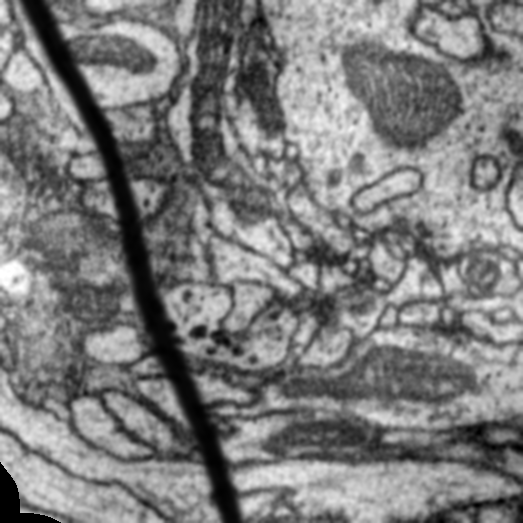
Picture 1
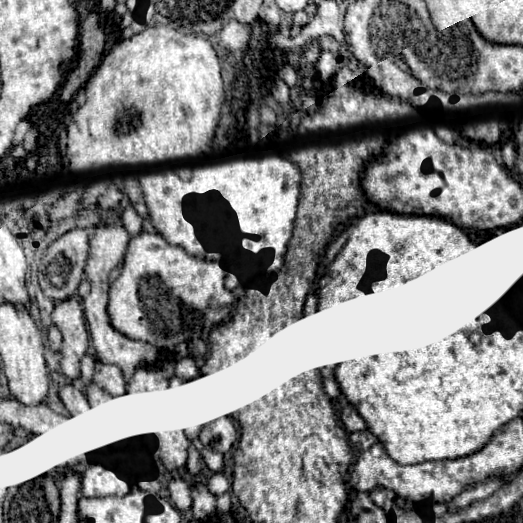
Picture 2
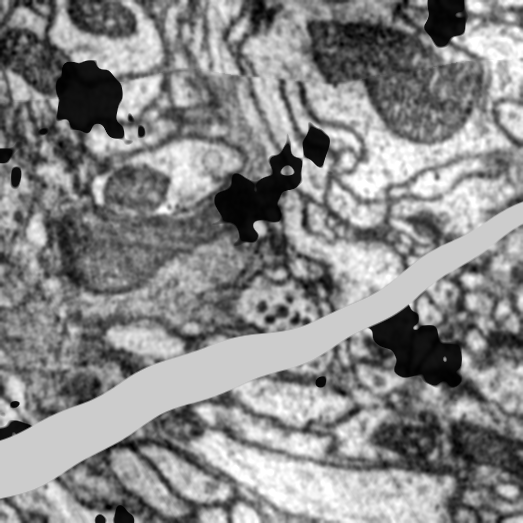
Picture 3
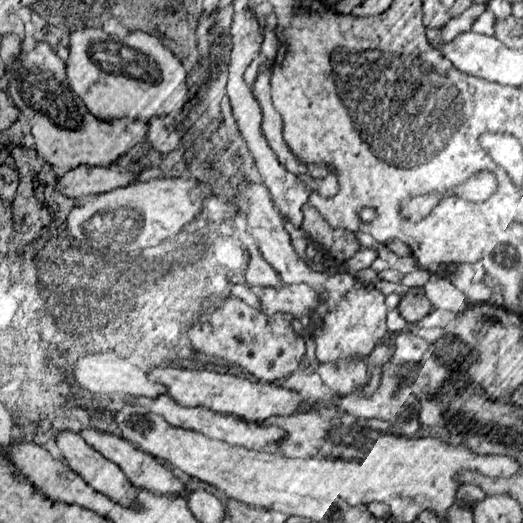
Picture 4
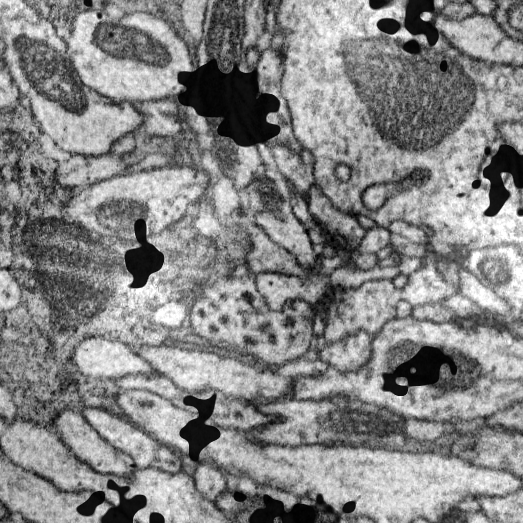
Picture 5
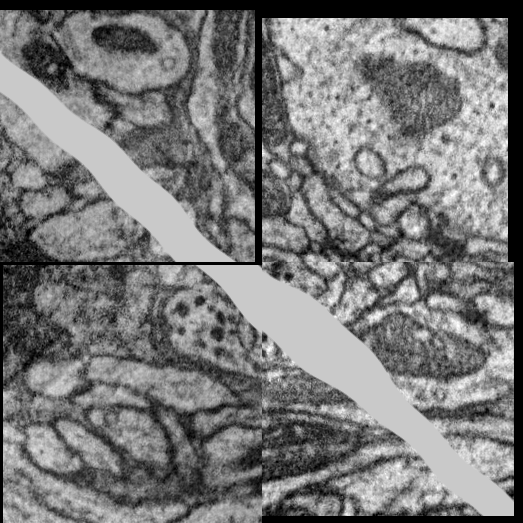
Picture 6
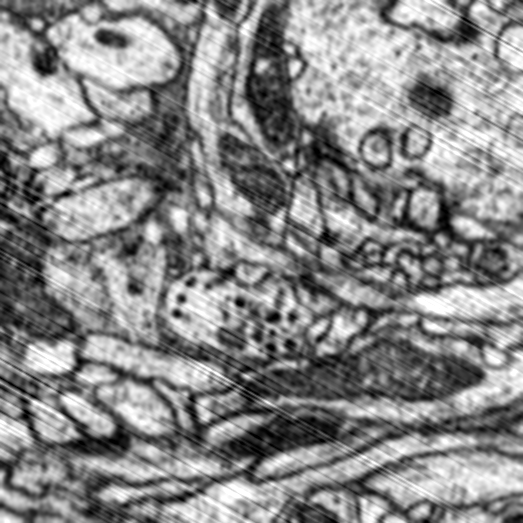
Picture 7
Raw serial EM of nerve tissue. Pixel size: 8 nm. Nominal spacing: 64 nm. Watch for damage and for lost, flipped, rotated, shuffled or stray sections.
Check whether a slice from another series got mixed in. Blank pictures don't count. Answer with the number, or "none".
2

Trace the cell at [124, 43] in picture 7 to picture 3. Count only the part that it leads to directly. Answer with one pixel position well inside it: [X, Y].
[110, 36]

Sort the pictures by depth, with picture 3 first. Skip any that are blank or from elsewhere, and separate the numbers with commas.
3, 4, 5, 1, 6, 7

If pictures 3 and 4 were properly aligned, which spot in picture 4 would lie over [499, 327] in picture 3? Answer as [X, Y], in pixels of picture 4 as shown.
[483, 299]

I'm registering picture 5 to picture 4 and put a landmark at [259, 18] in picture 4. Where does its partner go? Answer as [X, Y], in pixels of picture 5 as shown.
[268, 3]

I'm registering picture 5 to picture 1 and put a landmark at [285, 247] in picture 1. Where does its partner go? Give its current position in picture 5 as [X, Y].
[302, 239]

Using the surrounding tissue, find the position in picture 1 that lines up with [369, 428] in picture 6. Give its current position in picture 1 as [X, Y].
[372, 432]

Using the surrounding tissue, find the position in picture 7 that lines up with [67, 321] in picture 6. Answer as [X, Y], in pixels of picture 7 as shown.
[79, 301]

